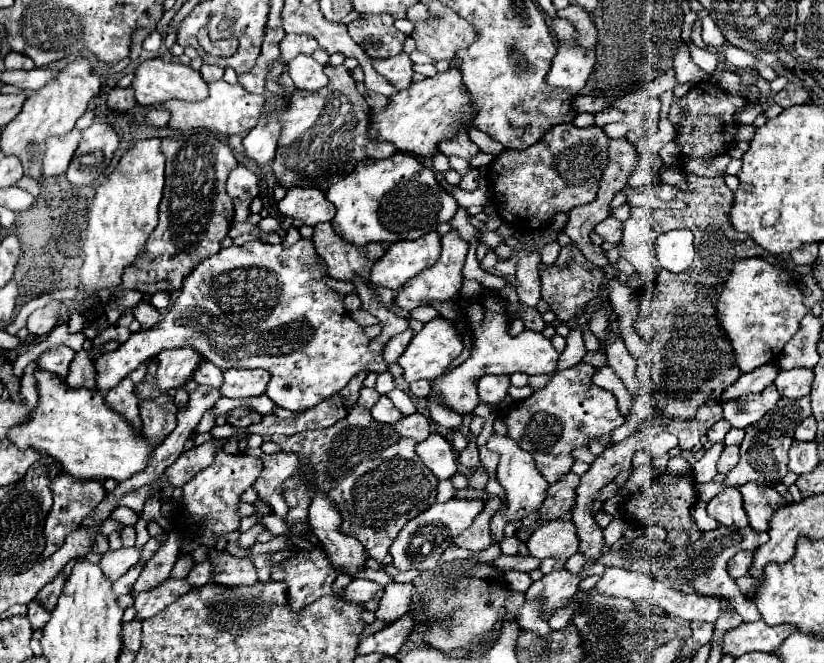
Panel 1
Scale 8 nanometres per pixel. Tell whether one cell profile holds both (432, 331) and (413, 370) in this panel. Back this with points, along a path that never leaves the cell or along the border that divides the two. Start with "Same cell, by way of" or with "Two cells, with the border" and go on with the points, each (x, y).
Same cell, by way of (426, 344)

